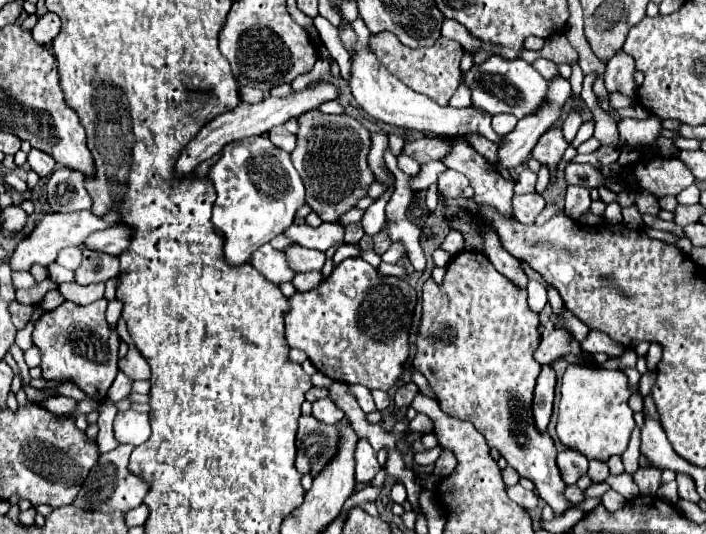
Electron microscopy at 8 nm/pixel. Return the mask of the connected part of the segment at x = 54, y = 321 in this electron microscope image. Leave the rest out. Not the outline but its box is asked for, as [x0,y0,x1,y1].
[32,299,120,401]

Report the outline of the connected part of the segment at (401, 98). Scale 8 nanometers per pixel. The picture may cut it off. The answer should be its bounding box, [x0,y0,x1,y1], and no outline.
[350,17,500,143]

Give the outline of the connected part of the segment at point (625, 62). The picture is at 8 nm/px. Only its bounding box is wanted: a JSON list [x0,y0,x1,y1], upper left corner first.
[604,51,638,95]

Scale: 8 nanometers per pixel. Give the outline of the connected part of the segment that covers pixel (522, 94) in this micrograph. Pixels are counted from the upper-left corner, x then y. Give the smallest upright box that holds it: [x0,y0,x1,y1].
[464,59,548,119]

